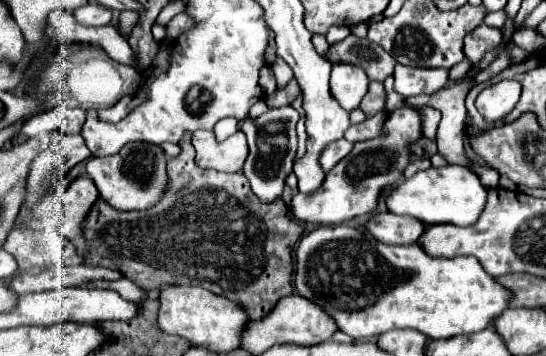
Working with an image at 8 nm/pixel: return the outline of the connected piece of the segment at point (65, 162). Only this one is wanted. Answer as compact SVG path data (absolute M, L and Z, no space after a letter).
M47 134L41 140L41 150L37 158L33 160L31 172L29 172L29 190L35 190L35 186L57 168L57 174L63 176L65 170L69 172L77 162L91 156L87 150L83 138L79 134Z

